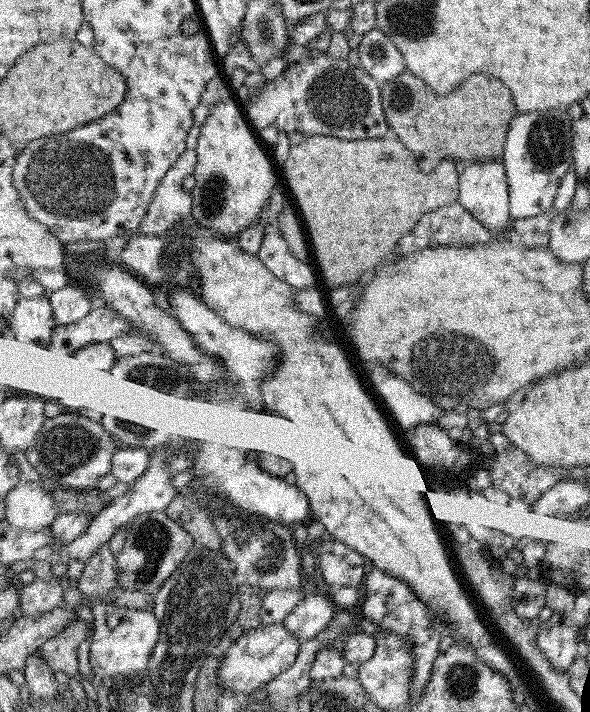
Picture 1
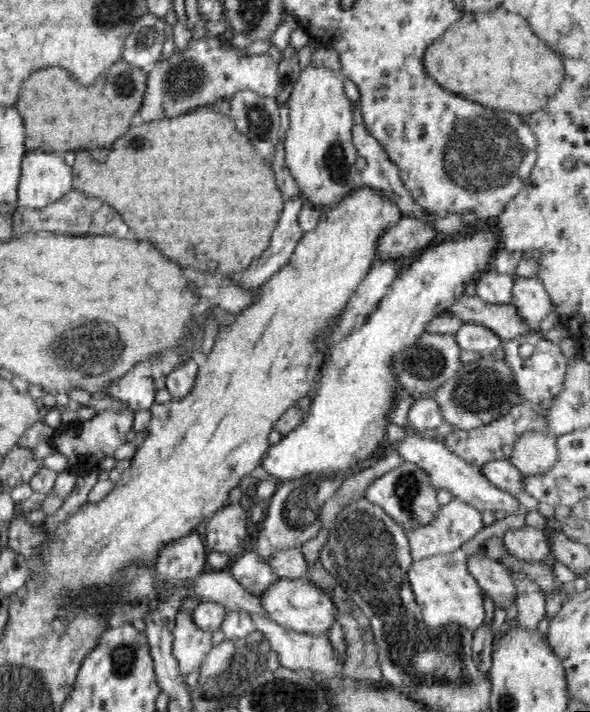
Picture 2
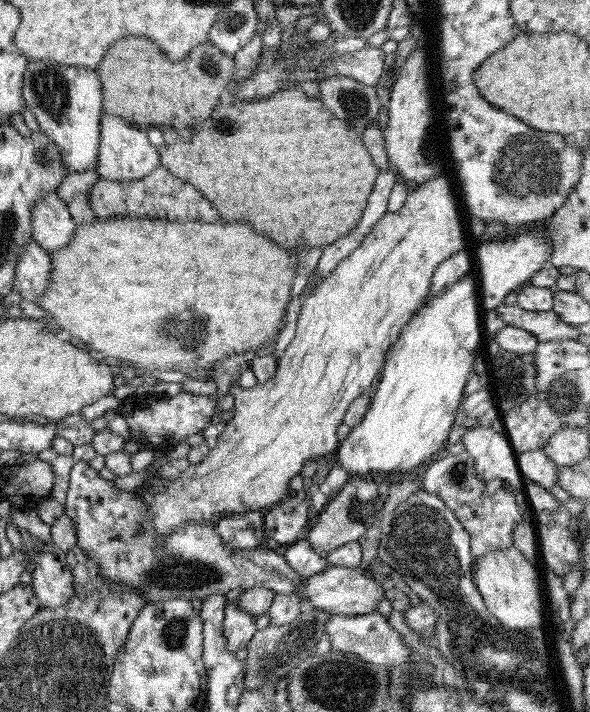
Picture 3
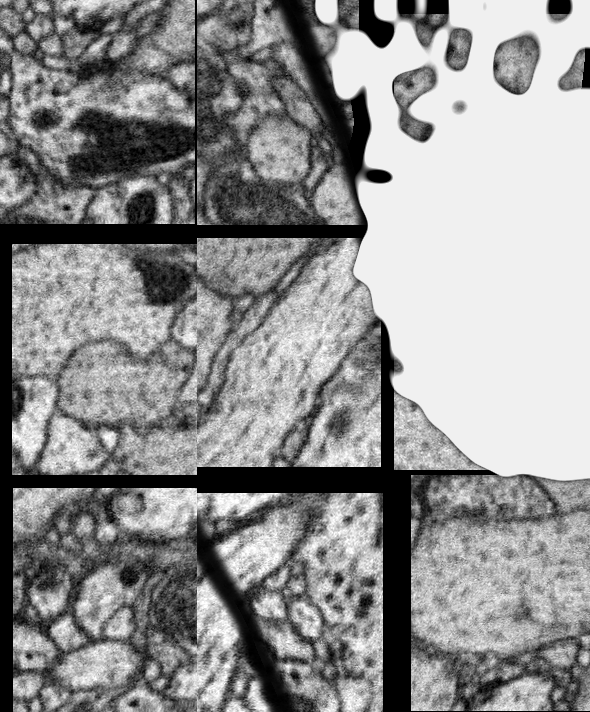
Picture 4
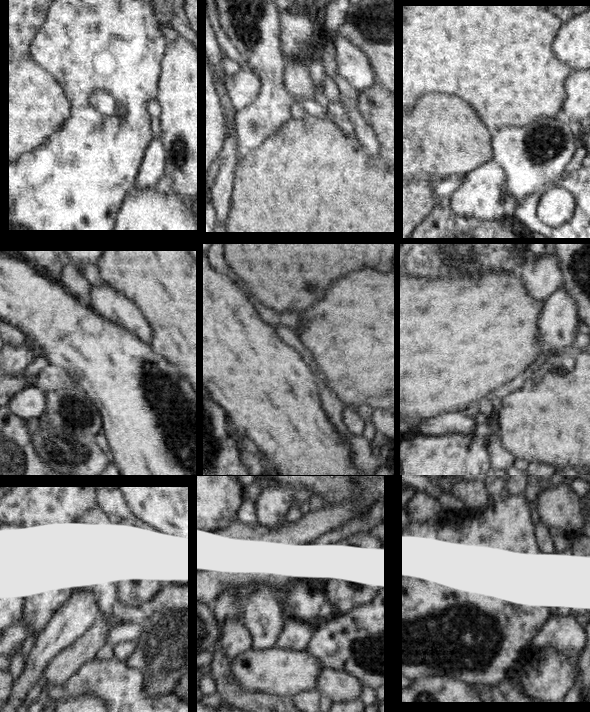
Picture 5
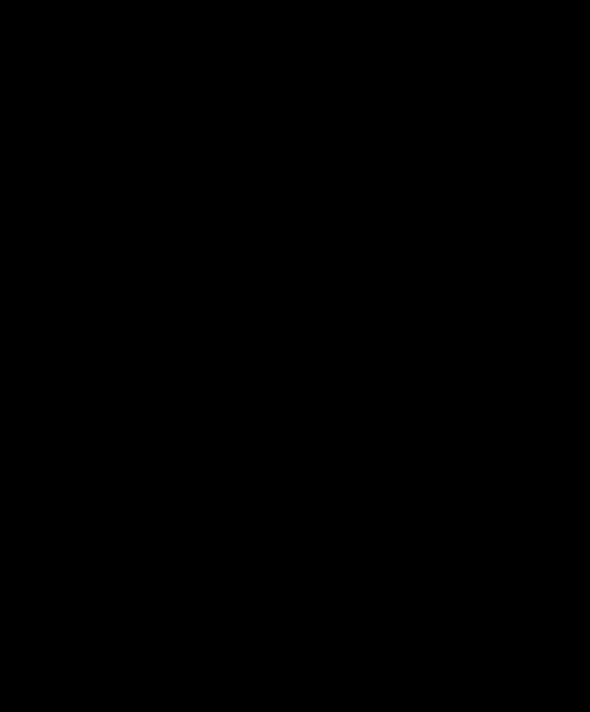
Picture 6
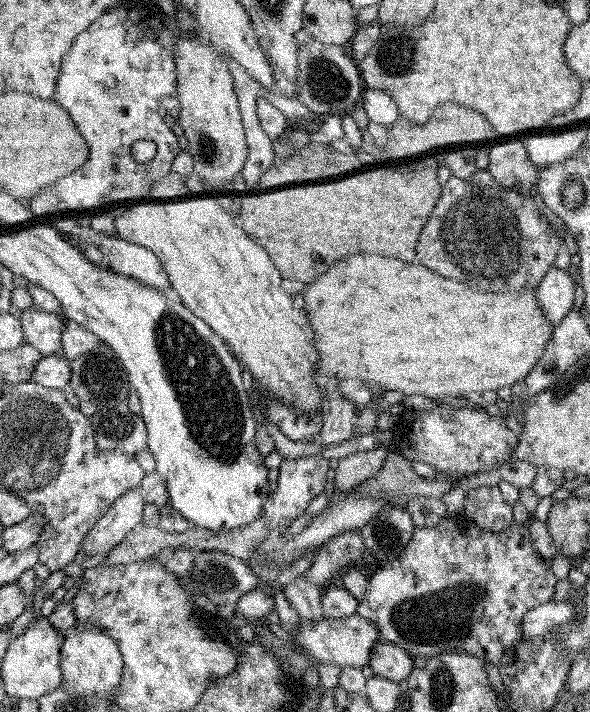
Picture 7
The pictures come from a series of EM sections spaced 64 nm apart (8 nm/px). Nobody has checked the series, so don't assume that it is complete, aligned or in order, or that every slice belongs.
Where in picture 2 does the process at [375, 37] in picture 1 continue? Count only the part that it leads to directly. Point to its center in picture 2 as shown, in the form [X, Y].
[143, 46]

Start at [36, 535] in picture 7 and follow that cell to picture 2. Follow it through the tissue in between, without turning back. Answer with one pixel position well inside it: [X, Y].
[500, 473]

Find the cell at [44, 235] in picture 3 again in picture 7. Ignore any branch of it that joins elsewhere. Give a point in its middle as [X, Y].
[557, 294]

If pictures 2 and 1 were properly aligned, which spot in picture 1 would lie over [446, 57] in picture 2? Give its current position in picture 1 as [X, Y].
[98, 88]

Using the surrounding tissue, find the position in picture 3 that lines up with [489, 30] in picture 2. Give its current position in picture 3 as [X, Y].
[541, 47]

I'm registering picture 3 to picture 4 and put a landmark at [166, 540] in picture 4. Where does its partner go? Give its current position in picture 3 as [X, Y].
[389, 482]

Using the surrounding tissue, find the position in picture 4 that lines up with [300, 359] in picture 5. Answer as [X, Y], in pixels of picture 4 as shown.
[240, 344]

